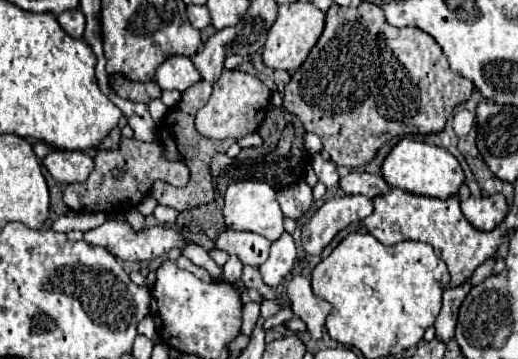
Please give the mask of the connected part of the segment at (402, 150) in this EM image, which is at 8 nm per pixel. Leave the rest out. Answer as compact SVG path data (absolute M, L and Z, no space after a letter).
M408 137L400 139L400 143L384 159L382 175L390 187L398 187L408 193L418 193L418 195L438 197L438 199L458 197L460 187L466 183L466 175L458 163L458 159L450 151L446 151L444 147L438 147L438 145L414 141Z

